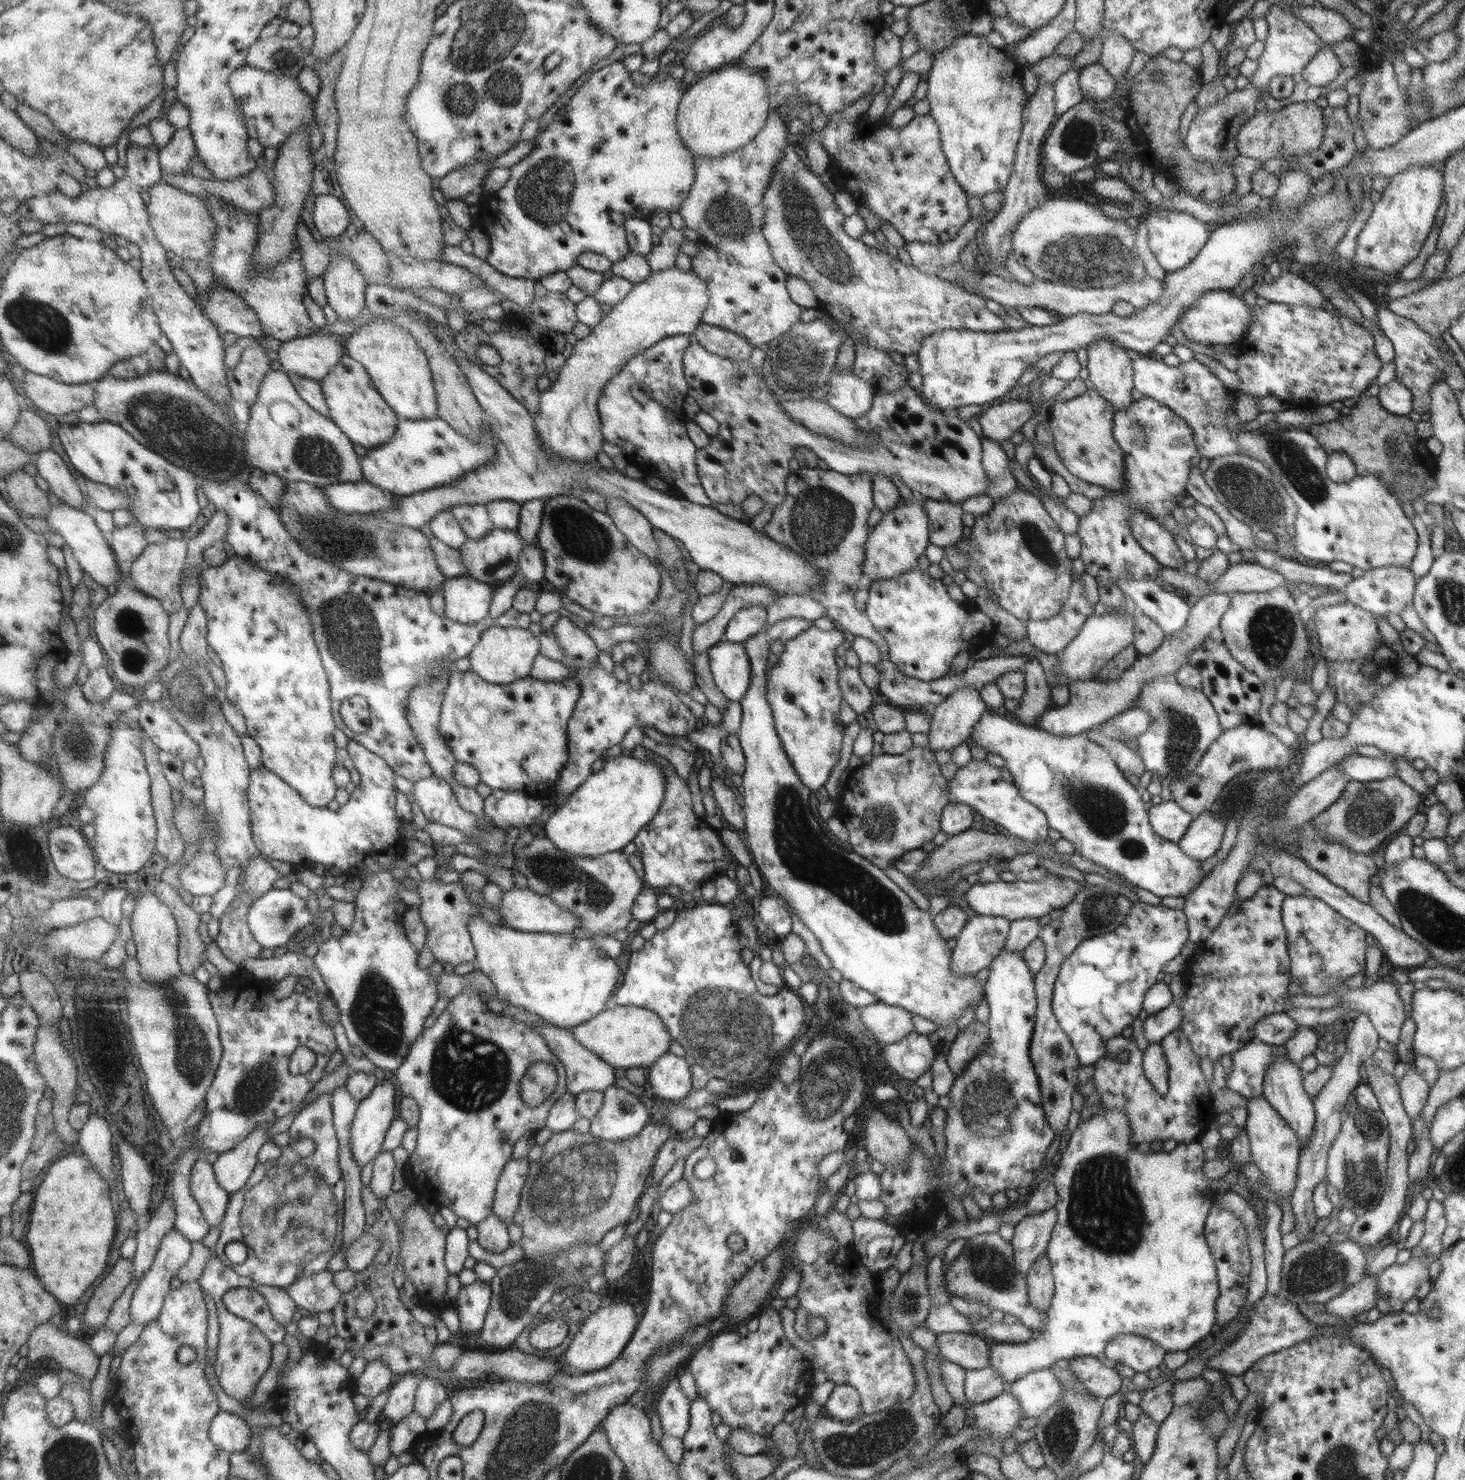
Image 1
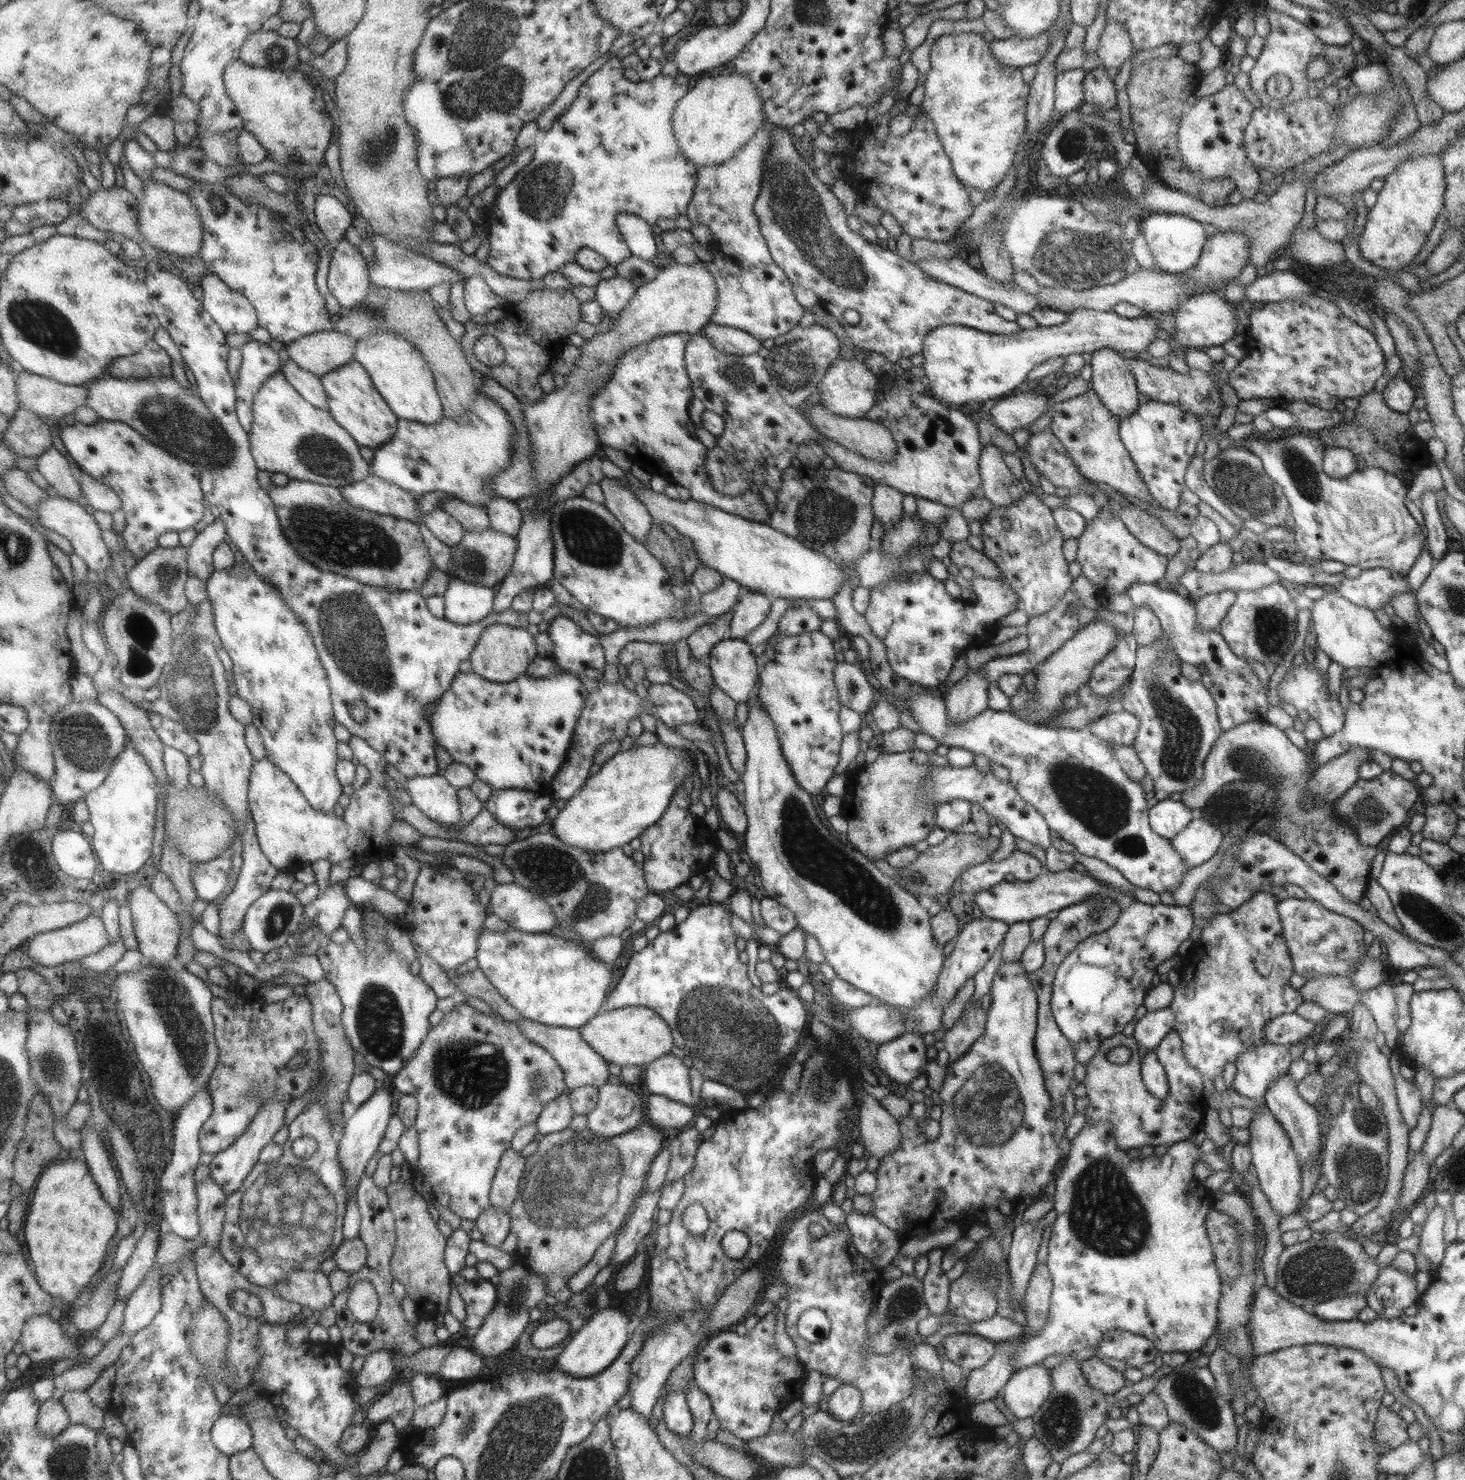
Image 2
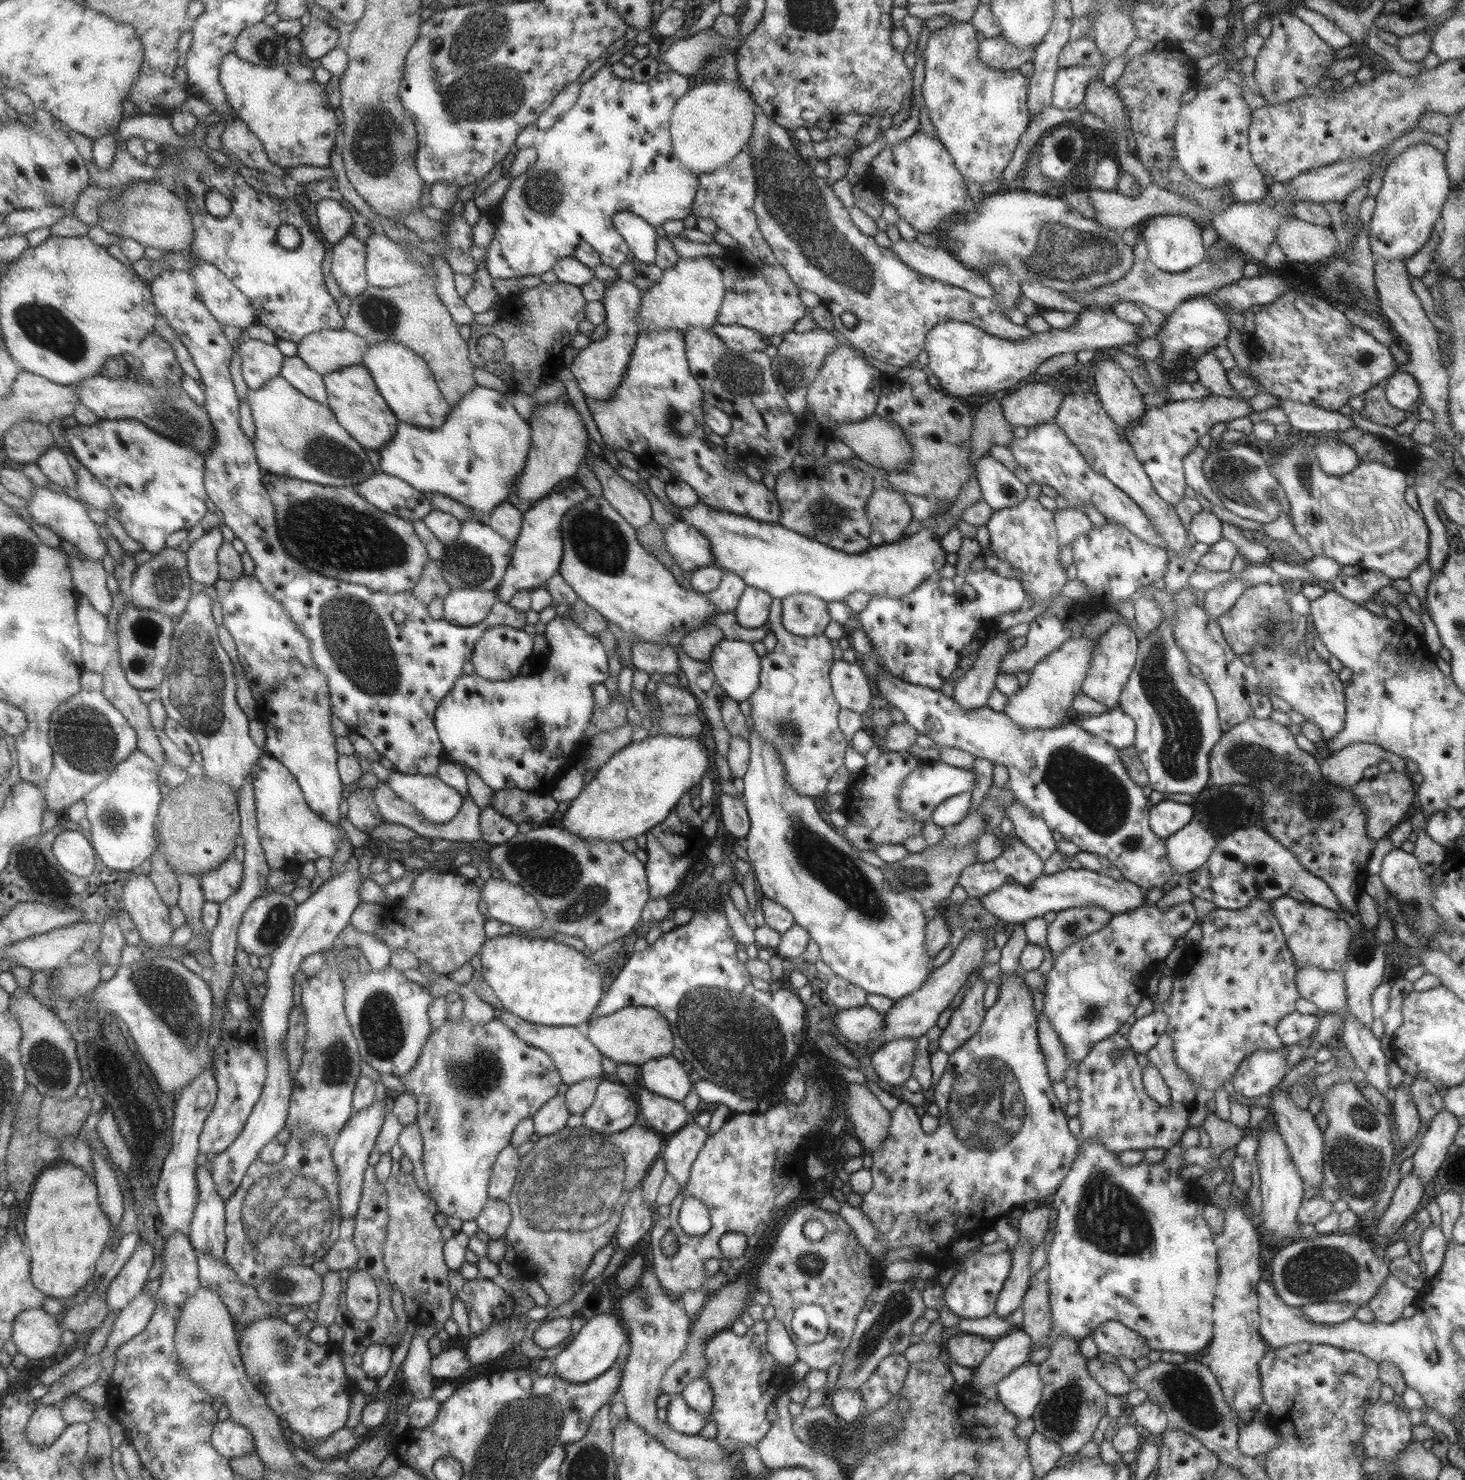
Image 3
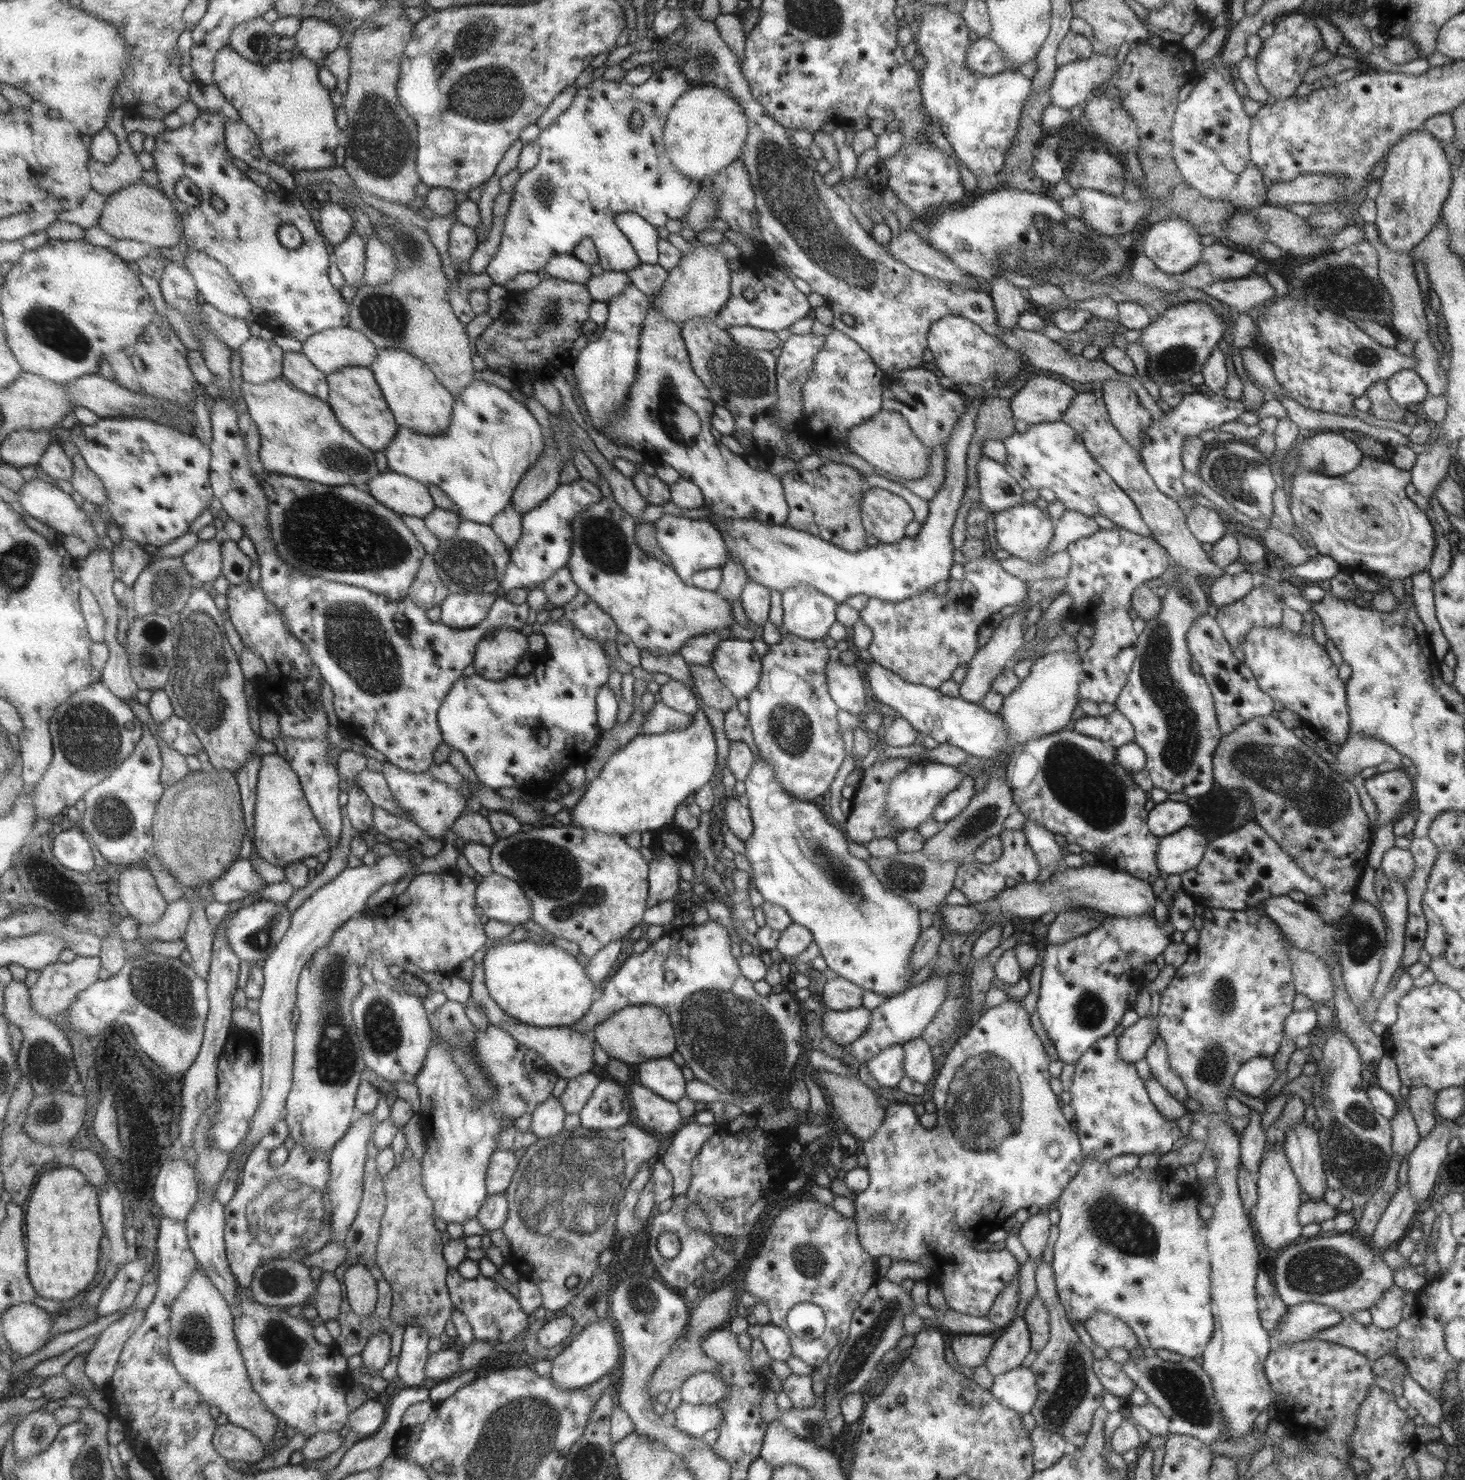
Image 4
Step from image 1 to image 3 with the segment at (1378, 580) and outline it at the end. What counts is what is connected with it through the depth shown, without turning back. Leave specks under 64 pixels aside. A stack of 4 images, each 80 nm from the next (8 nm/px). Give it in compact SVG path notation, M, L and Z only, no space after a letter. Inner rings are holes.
M1368 570L1361 571L1354 576L1346 576L1343 573L1338 575L1332 581L1333 592L1339 594L1339 597L1345 598L1357 605L1363 605L1379 593L1379 589L1389 586L1391 579L1381 571Z

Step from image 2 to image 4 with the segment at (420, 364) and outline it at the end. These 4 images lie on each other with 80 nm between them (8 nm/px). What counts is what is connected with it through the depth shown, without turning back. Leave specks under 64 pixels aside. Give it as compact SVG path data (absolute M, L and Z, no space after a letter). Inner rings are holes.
M381 348L377 349L370 369L398 426L431 436L446 430L454 398L437 382L431 369L422 360L407 354L405 350Z

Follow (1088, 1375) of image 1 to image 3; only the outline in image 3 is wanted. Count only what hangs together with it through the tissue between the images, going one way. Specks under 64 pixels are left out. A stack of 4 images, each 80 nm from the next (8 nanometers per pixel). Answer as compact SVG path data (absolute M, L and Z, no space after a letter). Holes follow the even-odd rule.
M1097 1358L1086 1362L1088 1375L1093 1378L1101 1388L1113 1396L1124 1397L1131 1390L1133 1382L1116 1363L1105 1363Z

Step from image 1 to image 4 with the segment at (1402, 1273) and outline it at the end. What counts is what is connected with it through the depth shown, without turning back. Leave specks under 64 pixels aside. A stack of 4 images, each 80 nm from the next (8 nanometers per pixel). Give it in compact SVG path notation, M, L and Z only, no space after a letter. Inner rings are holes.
M1391 1286L1387 1292L1381 1294L1381 1298L1367 1309L1370 1313L1371 1324L1387 1330L1395 1324L1401 1322L1401 1310L1404 1307L1403 1295L1405 1289L1399 1286Z

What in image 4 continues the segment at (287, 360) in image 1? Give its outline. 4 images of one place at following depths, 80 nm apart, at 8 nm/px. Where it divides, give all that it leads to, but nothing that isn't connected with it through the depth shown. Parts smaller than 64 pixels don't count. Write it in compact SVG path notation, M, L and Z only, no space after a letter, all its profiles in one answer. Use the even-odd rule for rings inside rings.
M348 327L326 329L307 336L300 352L325 375L348 366L370 368L377 356L371 341Z

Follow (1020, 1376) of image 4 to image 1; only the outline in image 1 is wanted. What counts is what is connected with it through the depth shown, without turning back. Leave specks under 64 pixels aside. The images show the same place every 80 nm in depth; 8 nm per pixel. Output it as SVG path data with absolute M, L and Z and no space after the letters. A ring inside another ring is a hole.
M1048 1368L1034 1370L1017 1378L1008 1388L1019 1402L1022 1418L1037 1419L1062 1396L1062 1385Z

